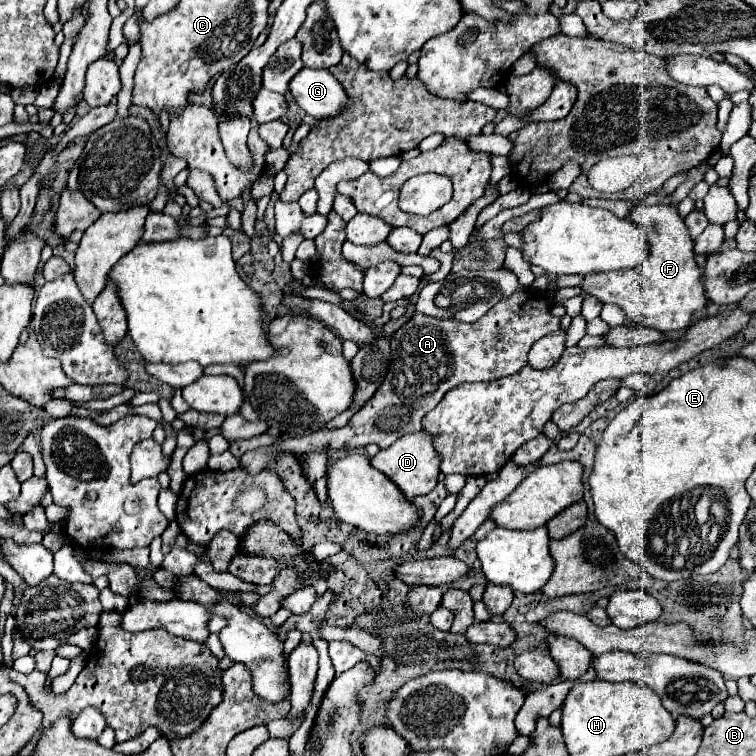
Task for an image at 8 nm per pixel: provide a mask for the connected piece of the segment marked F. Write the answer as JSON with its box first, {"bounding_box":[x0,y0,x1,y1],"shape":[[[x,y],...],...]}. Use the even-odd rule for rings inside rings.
{"bounding_box":[582,204,708,334],"shape":[[[638,204],[632,208],[630,216],[646,232],[650,242],[650,256],[630,270],[590,274],[582,282],[582,290],[596,296],[600,302],[618,304],[624,310],[626,320],[640,326],[654,328],[662,334],[684,330],[692,324],[694,312],[706,310],[708,306],[708,296],[702,284],[702,270],[694,260],[694,242],[690,240],[688,226],[678,216],[676,206]]]}

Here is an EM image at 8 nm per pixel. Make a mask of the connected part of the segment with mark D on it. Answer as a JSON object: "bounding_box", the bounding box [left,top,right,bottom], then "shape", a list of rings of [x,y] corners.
{"bounding_box":[370,430,440,500],"shape":[[[420,430],[416,434],[406,434],[398,438],[390,448],[380,450],[374,458],[370,458],[370,464],[386,474],[400,490],[402,494],[412,500],[420,494],[430,494],[434,486],[438,484],[438,474],[440,474],[440,456],[434,450],[434,438],[428,436],[426,430]]]}

